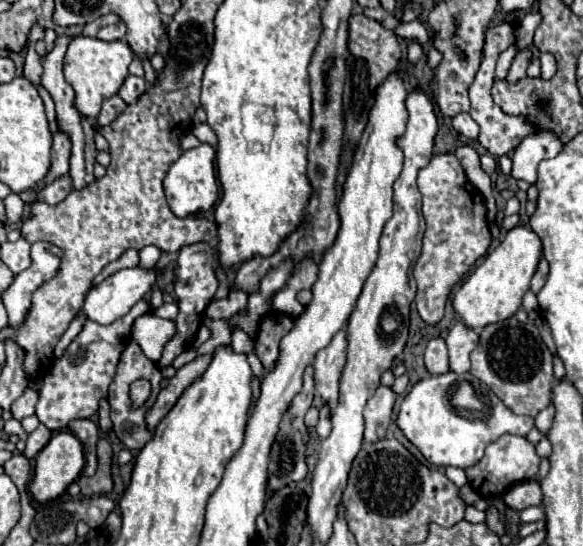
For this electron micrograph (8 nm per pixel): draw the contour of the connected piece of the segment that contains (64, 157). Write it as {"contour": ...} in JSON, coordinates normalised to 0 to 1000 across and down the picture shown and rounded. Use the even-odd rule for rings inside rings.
{"contour":[[[98,242],[91,249],[91,271],[87,271],[87,308],[81,315],[81,322],[60,341],[53,344],[53,352],[36,352],[36,366],[43,374],[57,374],[60,359],[87,333],[94,333],[101,322],[111,322],[118,315],[118,275],[122,275],[122,260],[118,249],[108,242]]]}

